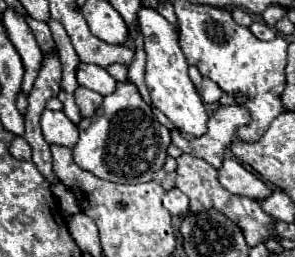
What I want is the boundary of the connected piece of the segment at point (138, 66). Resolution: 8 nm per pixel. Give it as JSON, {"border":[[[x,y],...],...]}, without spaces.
{"border":[[[131,31],[132,36],[134,37],[135,43],[135,57],[133,62],[130,64],[128,69],[128,78],[131,80],[138,88],[139,93],[141,94],[143,100],[149,106],[154,107],[149,91],[145,85],[144,74],[145,74],[145,65],[146,65],[146,53],[144,50],[144,40],[141,32]]]}

